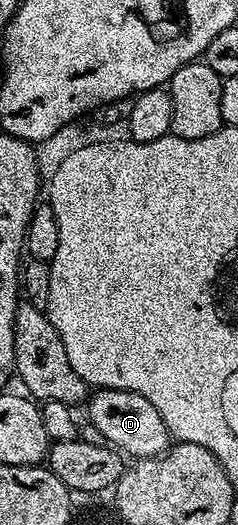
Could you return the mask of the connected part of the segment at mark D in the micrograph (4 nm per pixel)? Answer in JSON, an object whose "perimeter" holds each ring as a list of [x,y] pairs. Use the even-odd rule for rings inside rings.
{"perimeter":[[[105,387],[96,390],[85,404],[86,422],[92,423],[101,431],[105,444],[132,460],[157,459],[164,455],[173,440],[165,421],[161,421],[161,413],[153,409],[141,393],[129,393],[125,389]],[[131,455],[131,456],[130,456]]]}

